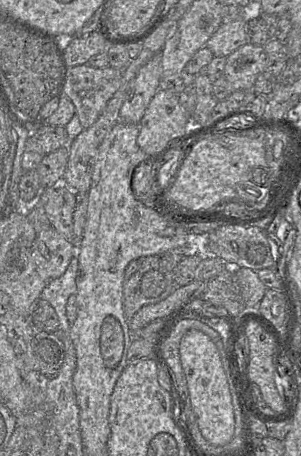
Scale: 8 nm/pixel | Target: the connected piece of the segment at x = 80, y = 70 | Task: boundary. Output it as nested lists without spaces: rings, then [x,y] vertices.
[[[81,64],[67,67],[62,95],[66,95],[73,103],[83,129],[98,119],[119,89],[122,73],[123,69],[111,66]]]

